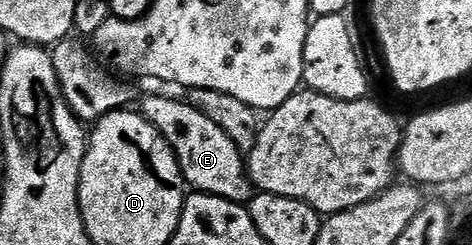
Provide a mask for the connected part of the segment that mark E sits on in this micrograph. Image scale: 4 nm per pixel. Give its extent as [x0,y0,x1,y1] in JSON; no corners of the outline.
[141,95,253,203]

